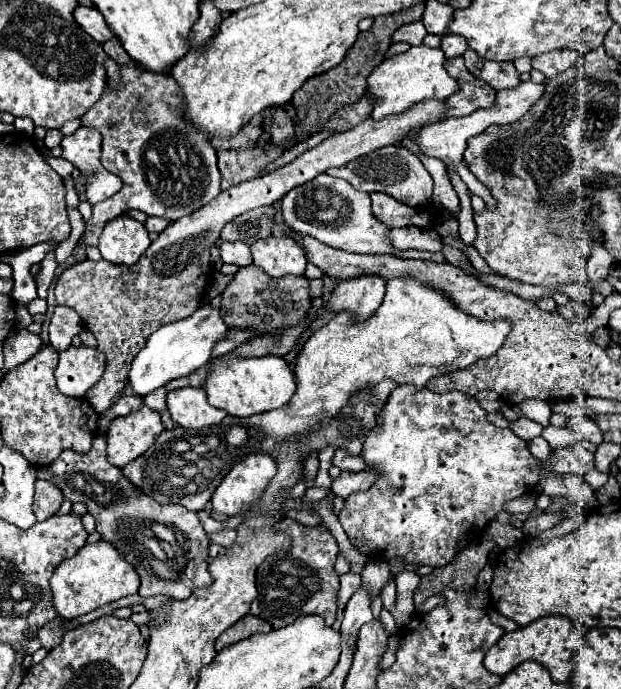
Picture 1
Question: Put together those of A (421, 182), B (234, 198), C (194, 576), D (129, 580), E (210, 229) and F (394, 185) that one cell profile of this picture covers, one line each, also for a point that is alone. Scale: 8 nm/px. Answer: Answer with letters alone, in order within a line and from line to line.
A F
B E
C
D

